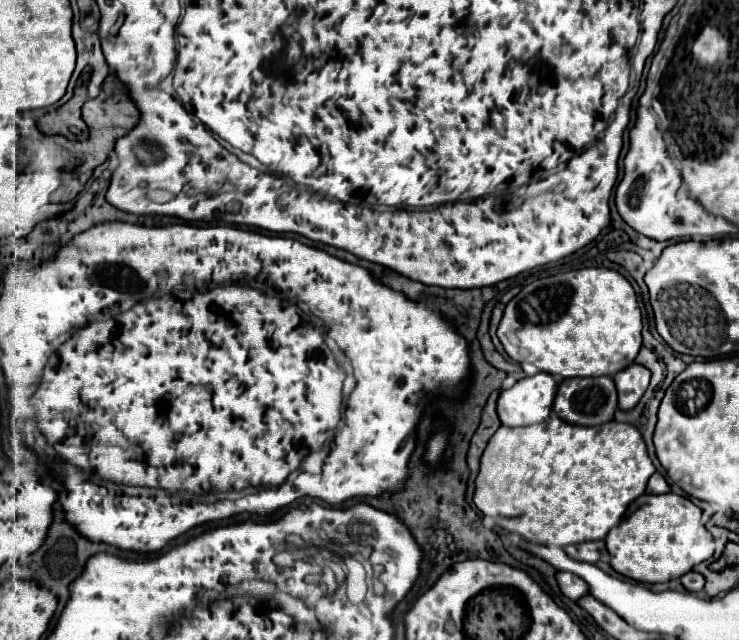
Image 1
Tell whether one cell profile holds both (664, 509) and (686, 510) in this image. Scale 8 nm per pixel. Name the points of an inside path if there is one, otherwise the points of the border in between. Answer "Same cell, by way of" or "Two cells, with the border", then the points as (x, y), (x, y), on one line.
Same cell, by way of (676, 516)

